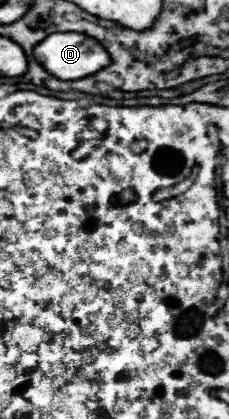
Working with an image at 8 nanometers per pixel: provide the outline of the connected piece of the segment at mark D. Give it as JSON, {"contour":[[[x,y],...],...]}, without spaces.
{"contour":[[[55,32],[43,40],[43,44],[35,46],[35,58],[39,64],[59,80],[81,80],[93,76],[95,72],[107,68],[111,64],[109,52],[91,36],[77,34],[77,32]]]}

